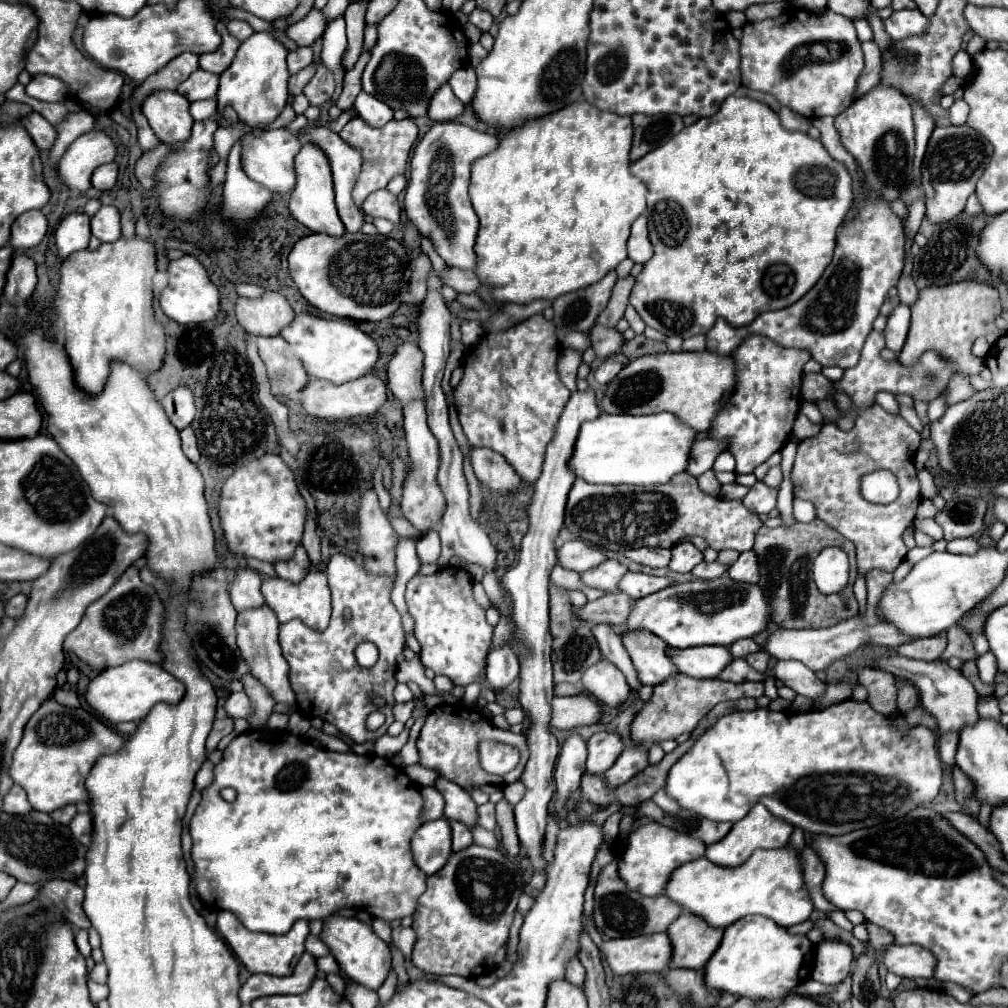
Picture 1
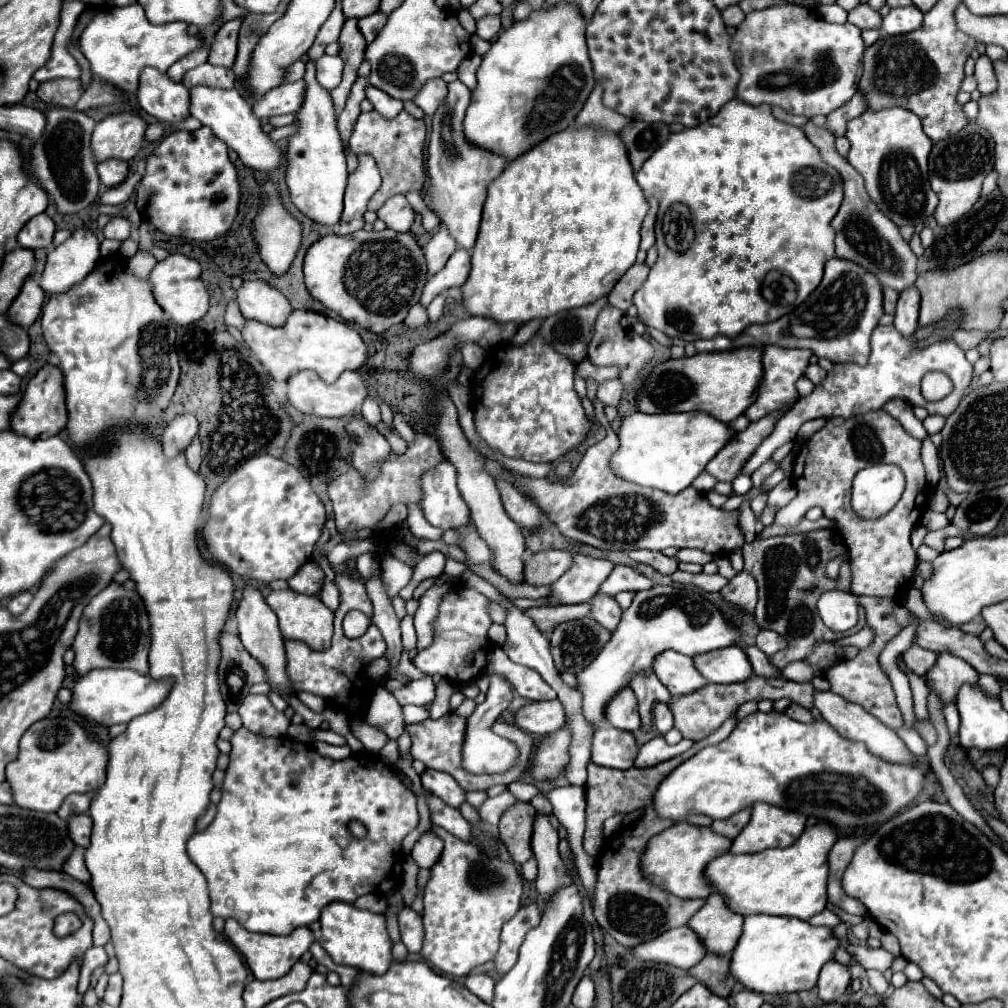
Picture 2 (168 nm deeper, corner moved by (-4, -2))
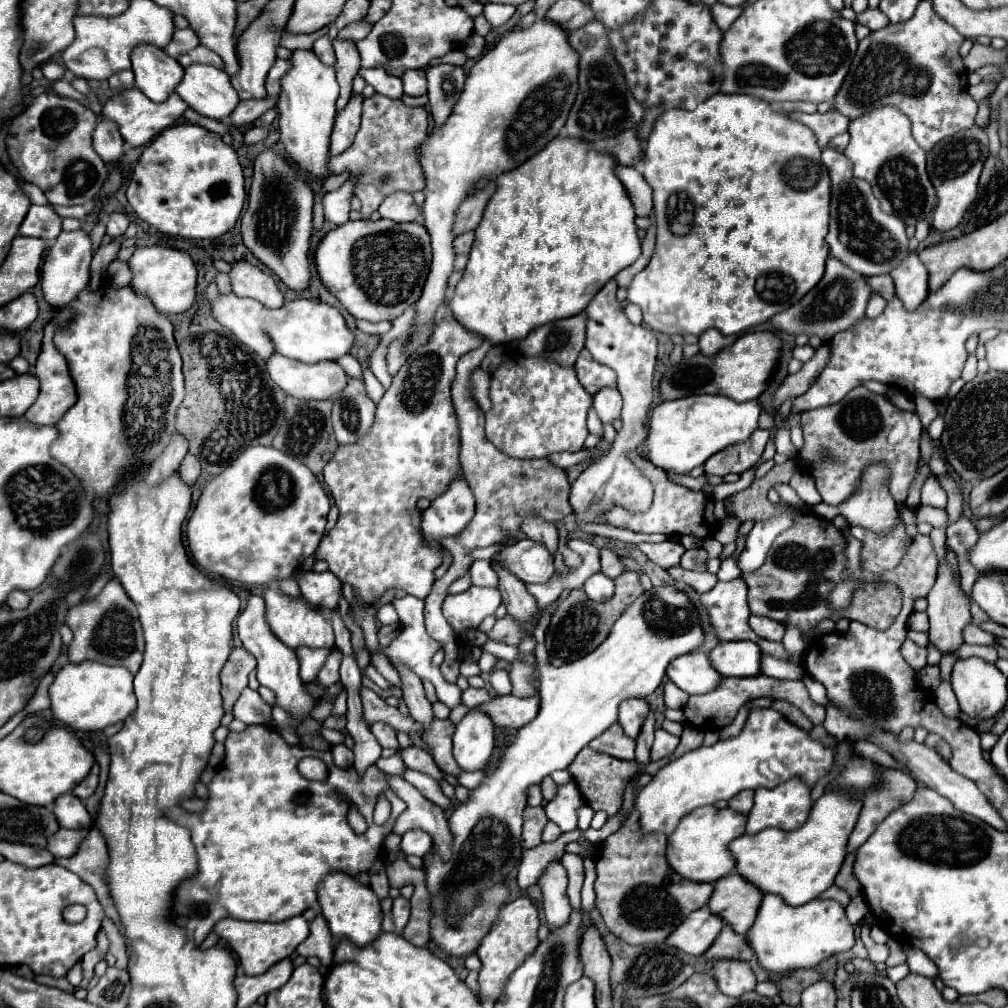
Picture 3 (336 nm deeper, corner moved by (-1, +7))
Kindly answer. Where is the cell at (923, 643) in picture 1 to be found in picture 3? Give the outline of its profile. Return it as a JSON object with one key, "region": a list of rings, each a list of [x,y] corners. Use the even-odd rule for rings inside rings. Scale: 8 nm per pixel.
{"region":[[[907,639],[901,647],[901,653],[905,657],[905,661],[913,667],[913,669],[923,669],[927,665],[927,647],[921,647],[917,643],[913,643],[911,639]]]}

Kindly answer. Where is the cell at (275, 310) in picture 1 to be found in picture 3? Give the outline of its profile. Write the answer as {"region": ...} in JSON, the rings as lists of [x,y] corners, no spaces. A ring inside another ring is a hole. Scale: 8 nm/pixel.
{"region":[[[237,261],[231,265],[231,285],[233,293],[237,297],[251,297],[259,303],[263,303],[269,309],[277,309],[285,303],[283,293],[279,291],[275,279],[267,273],[263,273],[259,267],[251,263]]]}

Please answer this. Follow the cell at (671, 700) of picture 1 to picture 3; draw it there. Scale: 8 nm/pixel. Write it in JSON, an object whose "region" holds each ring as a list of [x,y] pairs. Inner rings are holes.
{"region":[[[755,675],[755,677],[723,677],[713,691],[703,693],[703,695],[691,695],[687,699],[685,707],[683,707],[683,715],[697,729],[717,731],[717,729],[723,729],[725,725],[729,725],[735,719],[735,715],[737,715],[737,711],[739,711],[739,707],[743,703],[747,703],[749,699],[759,699],[759,697],[785,699],[785,701],[797,705],[813,721],[813,725],[819,725],[825,719],[823,705],[817,705],[815,701],[811,701],[811,697],[809,697],[803,681],[799,681],[799,679],[797,681],[789,681],[789,679],[783,679],[781,681],[781,679],[773,679],[773,677],[767,677],[767,675]]]}

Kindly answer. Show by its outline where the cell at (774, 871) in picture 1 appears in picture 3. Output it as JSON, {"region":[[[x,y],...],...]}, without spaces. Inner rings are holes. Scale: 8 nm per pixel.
{"region":[[[825,791],[811,807],[811,815],[795,831],[779,831],[775,827],[763,829],[761,833],[755,835],[741,835],[729,843],[729,851],[735,857],[735,873],[743,875],[743,879],[751,885],[755,885],[763,895],[775,893],[781,895],[789,905],[805,905],[813,899],[817,899],[827,887],[833,885],[835,875],[841,869],[841,863],[845,859],[843,851],[847,847],[847,835],[851,833],[855,819],[859,815],[861,801],[853,799],[851,795],[835,795],[835,791]]]}

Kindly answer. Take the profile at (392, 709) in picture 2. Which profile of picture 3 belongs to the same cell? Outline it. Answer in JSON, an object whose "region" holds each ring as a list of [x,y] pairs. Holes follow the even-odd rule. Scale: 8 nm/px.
{"region":[[[373,723],[373,725],[369,725],[369,729],[373,731],[373,735],[377,737],[377,741],[379,741],[379,745],[381,747],[391,747],[391,749],[397,749],[399,745],[397,745],[397,731],[393,729],[393,727],[389,727],[387,723]]]}

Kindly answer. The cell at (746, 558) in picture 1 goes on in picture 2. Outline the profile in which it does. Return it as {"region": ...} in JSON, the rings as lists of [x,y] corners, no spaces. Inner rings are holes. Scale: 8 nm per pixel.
{"region":[[[738,572],[732,580],[728,580],[728,584],[720,590],[720,596],[730,604],[740,608],[746,614],[754,614],[754,606],[756,606],[756,580],[748,574],[748,572]]]}

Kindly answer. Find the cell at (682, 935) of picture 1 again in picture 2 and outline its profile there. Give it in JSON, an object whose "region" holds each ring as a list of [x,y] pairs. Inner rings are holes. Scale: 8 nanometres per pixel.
{"region":[[[714,892],[706,898],[706,904],[698,910],[698,914],[694,914],[688,926],[694,928],[694,932],[702,938],[708,952],[726,956],[734,950],[738,938],[742,936],[744,916],[732,912],[726,906],[724,896]]]}

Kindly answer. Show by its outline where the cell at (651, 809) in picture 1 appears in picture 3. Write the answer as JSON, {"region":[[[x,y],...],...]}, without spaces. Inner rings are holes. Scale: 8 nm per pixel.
{"region":[[[741,791],[739,795],[735,795],[735,799],[729,801],[729,809],[741,813],[741,815],[747,815],[753,807],[753,791]]]}

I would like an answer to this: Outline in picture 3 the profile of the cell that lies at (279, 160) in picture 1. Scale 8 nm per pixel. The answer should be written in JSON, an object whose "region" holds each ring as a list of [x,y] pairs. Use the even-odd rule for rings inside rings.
{"region":[[[191,65],[175,89],[177,95],[199,115],[215,121],[227,121],[239,103],[229,75],[211,65]]]}

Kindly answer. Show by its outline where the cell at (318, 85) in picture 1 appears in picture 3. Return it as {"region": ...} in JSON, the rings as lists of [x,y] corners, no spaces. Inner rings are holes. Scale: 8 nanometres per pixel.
{"region":[[[329,37],[317,39],[317,41],[315,41],[315,47],[313,47],[313,53],[319,57],[319,61],[321,61],[323,65],[335,67],[335,53],[333,53],[333,47],[331,47]]]}

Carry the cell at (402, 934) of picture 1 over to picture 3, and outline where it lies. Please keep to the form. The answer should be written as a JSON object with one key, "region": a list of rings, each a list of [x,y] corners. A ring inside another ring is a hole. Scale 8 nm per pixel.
{"region":[[[405,897],[393,899],[393,921],[395,921],[395,933],[401,935],[409,921],[409,901]]]}

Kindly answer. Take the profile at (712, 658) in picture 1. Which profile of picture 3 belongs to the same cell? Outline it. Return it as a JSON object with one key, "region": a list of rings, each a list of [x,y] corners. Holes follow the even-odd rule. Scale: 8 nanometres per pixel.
{"region":[[[721,641],[709,651],[709,661],[723,677],[751,677],[759,673],[761,649],[753,641]]]}

